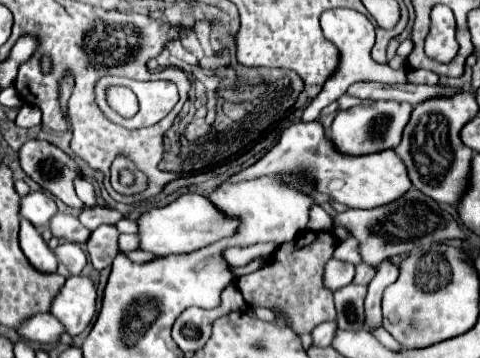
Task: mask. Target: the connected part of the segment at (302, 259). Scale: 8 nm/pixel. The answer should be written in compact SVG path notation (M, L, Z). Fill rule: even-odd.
M305 231L295 241L279 245L269 265L239 277L235 285L243 295L245 303L261 305L267 309L279 307L279 311L287 315L289 325L297 335L311 333L319 323L335 319L333 293L323 287L325 263L333 257L335 247L337 247L337 239L331 231L321 231L321 233Z

